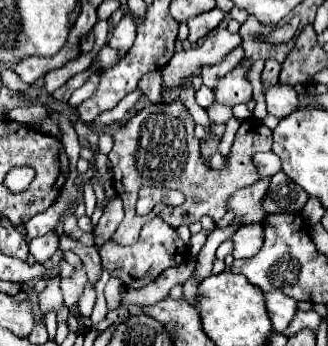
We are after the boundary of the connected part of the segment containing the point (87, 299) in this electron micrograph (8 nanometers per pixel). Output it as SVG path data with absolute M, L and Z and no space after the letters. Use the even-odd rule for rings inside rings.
M91 284L85 286L83 296L79 298L79 304L77 304L77 306L79 306L79 316L77 316L77 320L83 324L83 320L91 316L91 310L93 310L93 306L95 306L95 288L93 288Z

